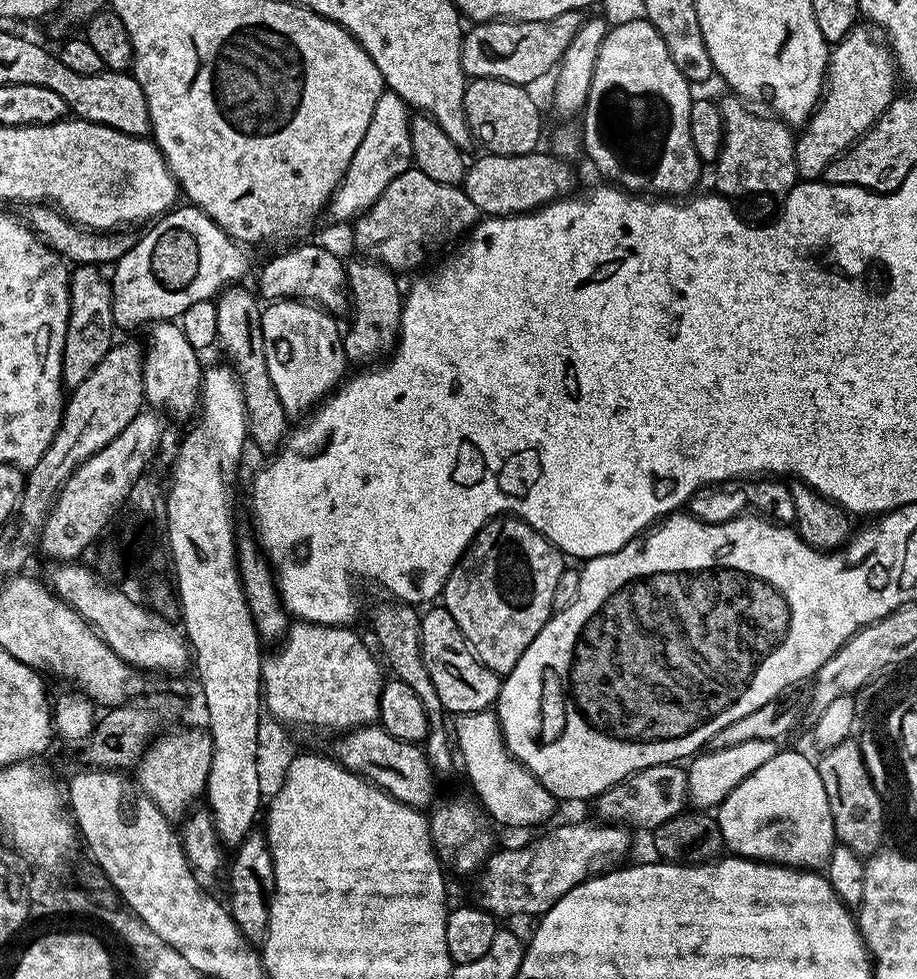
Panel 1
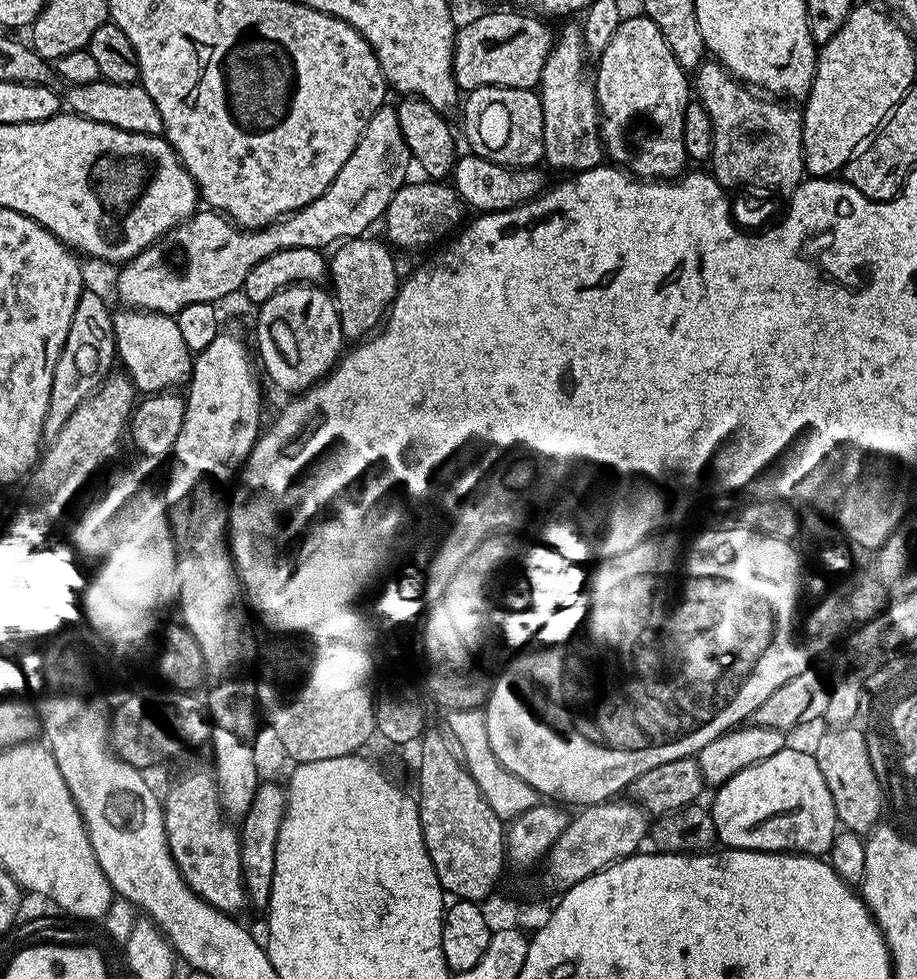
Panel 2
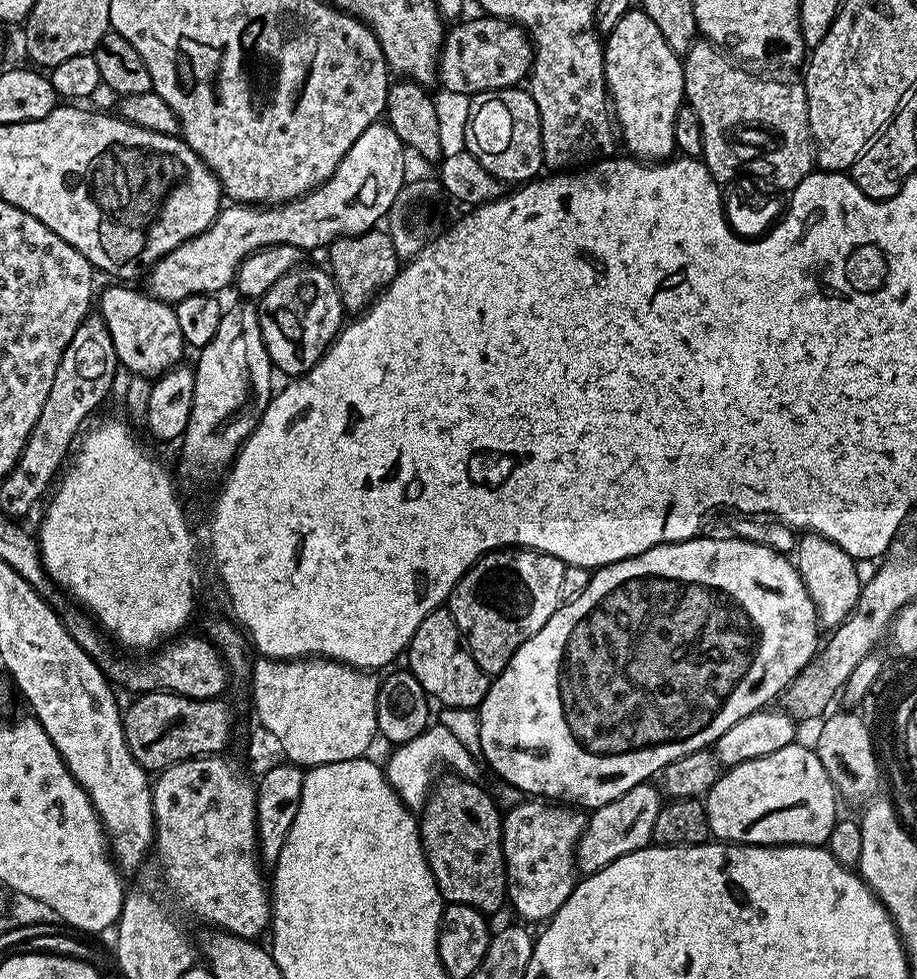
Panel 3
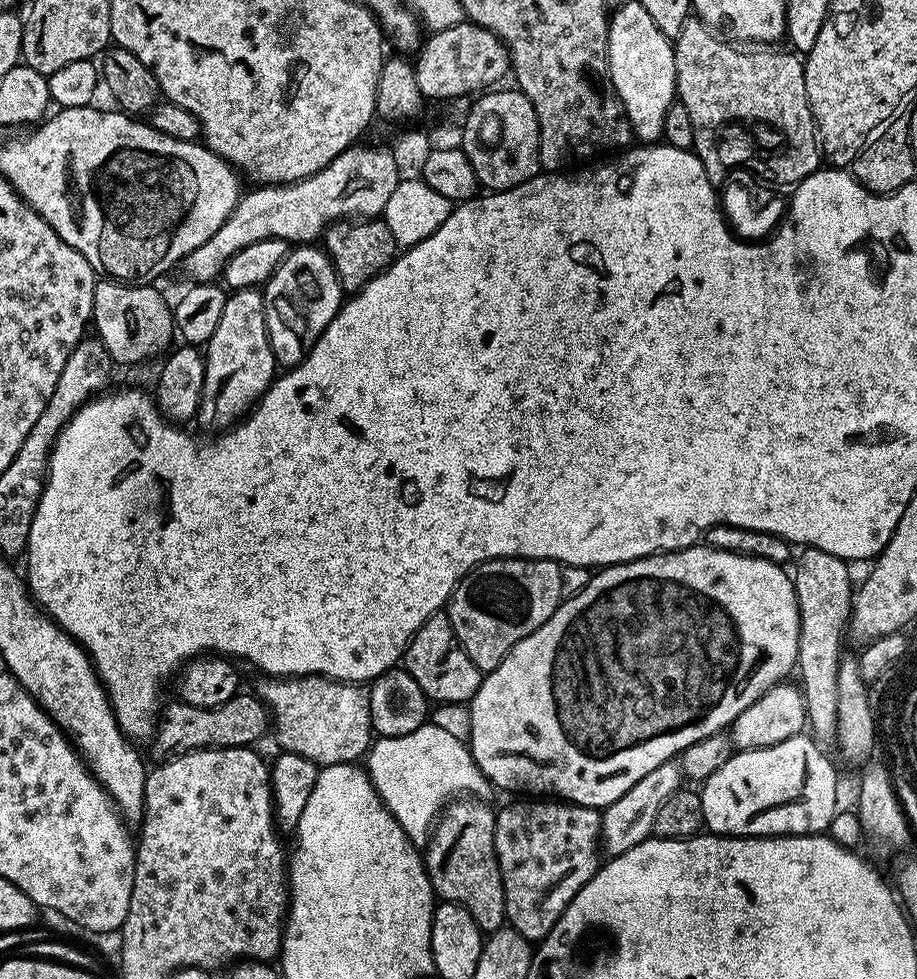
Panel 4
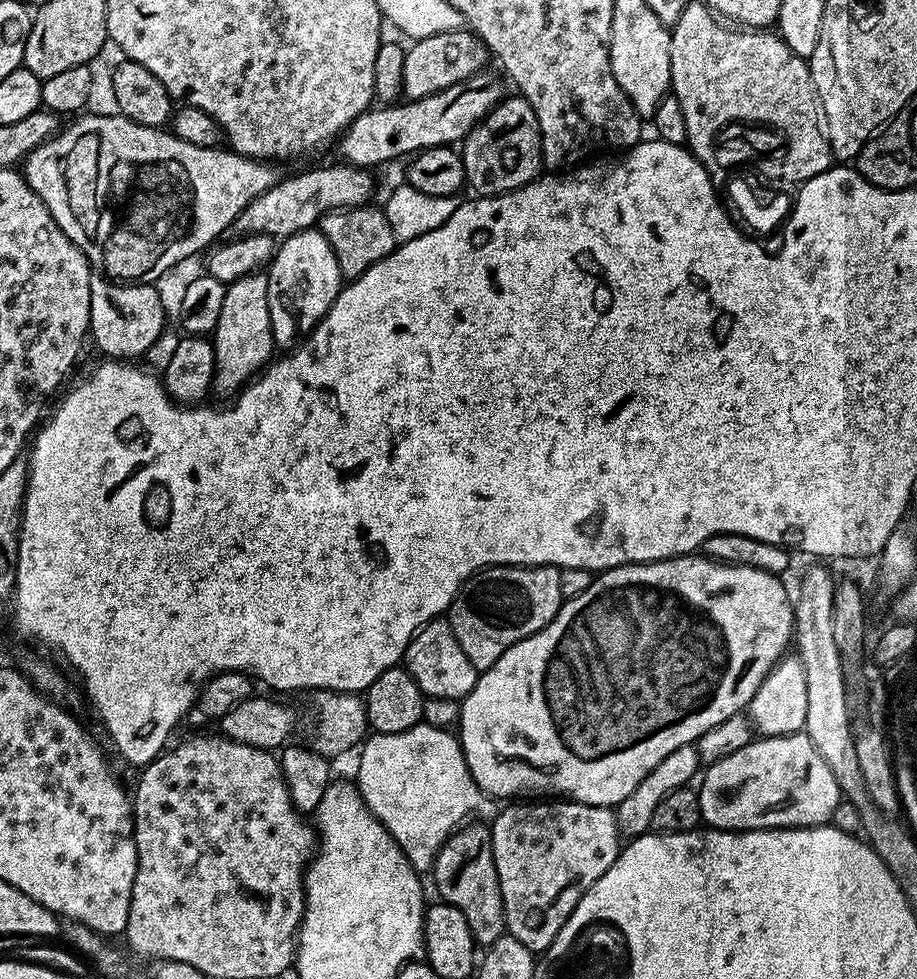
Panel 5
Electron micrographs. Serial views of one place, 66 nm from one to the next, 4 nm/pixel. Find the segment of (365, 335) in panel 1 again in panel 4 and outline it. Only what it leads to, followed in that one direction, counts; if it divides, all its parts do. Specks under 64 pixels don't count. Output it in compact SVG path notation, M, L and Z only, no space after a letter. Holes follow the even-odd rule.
M345 218L329 224L322 233L322 247L336 267L336 277L345 293L355 294L392 263L398 252L394 234L380 218Z

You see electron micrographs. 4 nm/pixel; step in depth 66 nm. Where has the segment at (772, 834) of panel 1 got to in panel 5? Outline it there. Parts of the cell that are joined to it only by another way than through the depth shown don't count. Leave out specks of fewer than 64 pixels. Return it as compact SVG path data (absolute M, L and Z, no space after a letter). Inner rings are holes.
M803 731L791 732L785 736L760 736L759 738L754 738L746 746L742 746L742 750L734 750L734 754L730 754L718 762L707 765L703 776L698 784L698 791L700 794L700 819L705 825L719 828L721 830L751 830L754 828L816 828L819 824L829 823L834 814L834 810L840 805L840 803L842 803L842 793L838 786L838 782L834 782L834 774L830 774L830 766L826 766L822 754L818 754L818 750L814 750L814 742L810 742L810 738L804 735Z

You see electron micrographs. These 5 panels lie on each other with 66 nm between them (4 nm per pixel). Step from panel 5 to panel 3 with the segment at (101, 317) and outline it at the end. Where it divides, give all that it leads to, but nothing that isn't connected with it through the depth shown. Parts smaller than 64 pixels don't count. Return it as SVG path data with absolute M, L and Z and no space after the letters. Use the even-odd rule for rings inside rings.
M136 286L116 287L120 288L108 288L101 296L99 293L98 314L106 322L110 338L114 338L117 361L130 371L149 378L175 368L185 359L186 353L175 307L169 301L156 299L147 291L139 292Z

